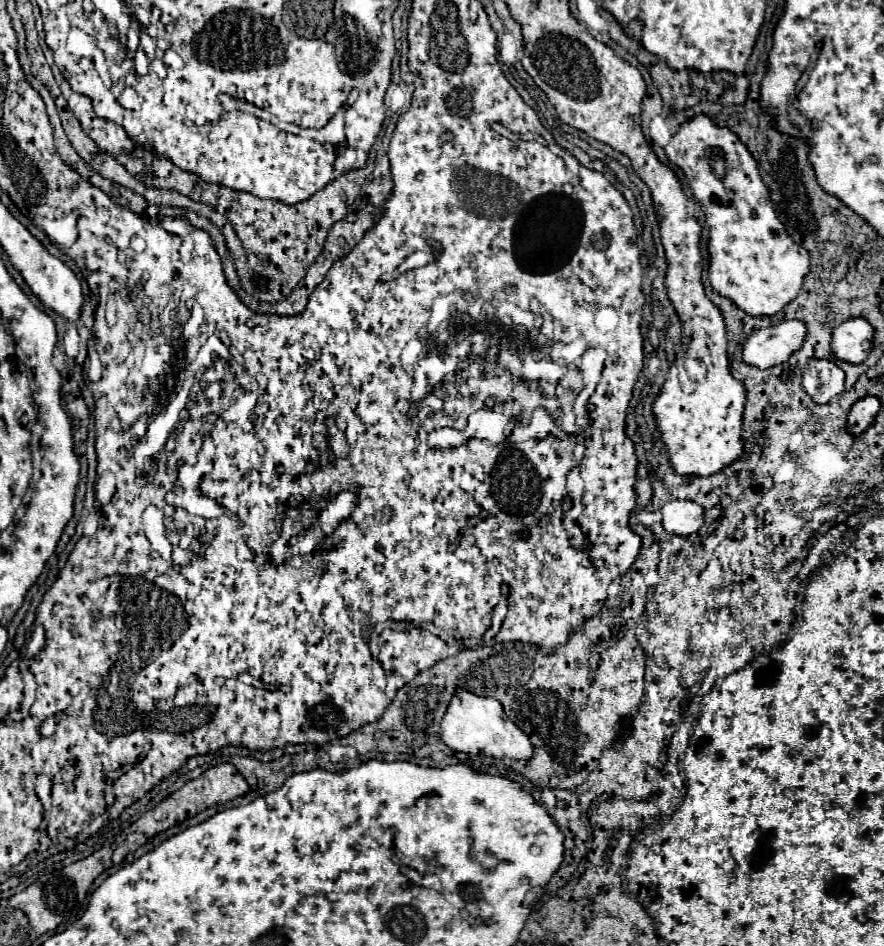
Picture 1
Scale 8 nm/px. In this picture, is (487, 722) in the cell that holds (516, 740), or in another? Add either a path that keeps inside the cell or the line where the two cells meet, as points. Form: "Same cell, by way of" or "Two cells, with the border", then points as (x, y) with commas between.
Same cell, by way of (514, 740)

